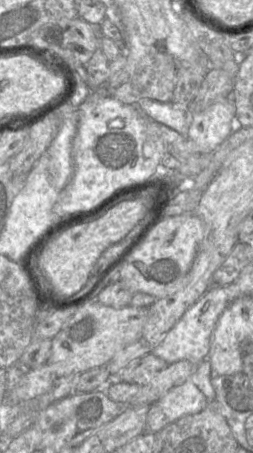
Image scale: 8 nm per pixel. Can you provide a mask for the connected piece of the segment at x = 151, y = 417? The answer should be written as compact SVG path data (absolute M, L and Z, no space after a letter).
M189 379L172 388L149 406L146 432L157 433L186 415L197 414L206 408L208 402L204 394Z

